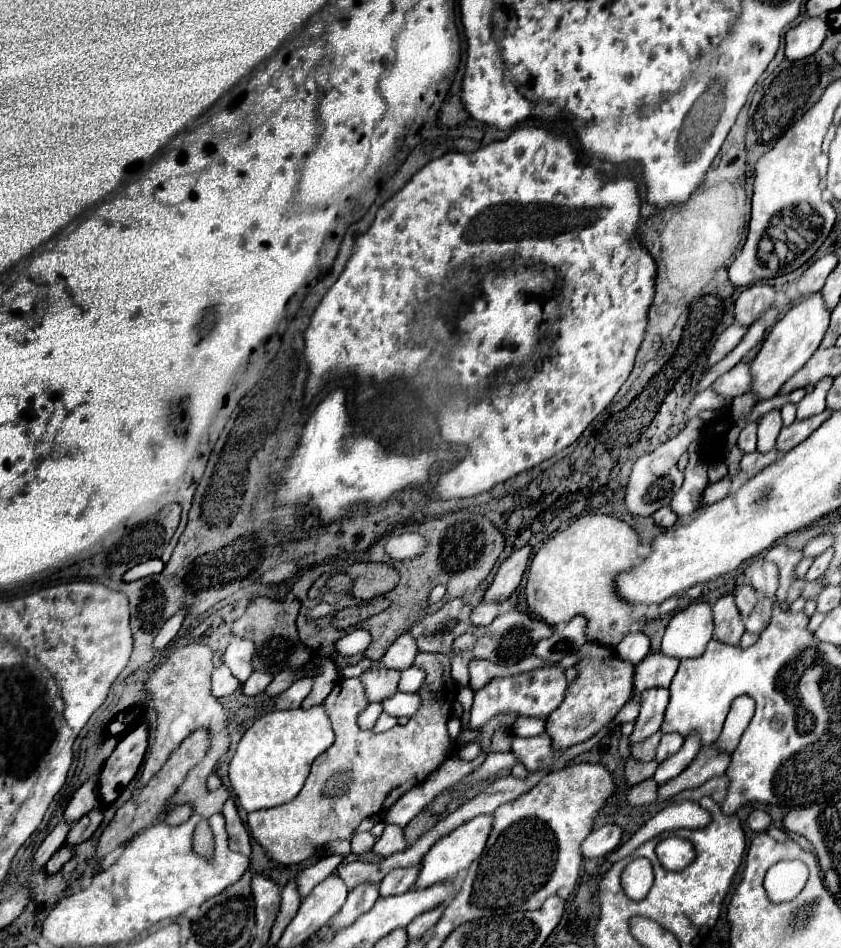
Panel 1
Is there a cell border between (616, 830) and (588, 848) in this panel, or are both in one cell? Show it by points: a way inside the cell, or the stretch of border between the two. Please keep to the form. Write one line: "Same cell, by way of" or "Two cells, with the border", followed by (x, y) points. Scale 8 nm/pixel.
Same cell, by way of (610, 842)

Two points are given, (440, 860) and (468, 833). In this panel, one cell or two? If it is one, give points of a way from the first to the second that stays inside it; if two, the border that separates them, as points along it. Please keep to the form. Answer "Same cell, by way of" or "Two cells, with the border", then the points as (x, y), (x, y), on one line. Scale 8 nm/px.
Same cell, by way of (449, 849)

